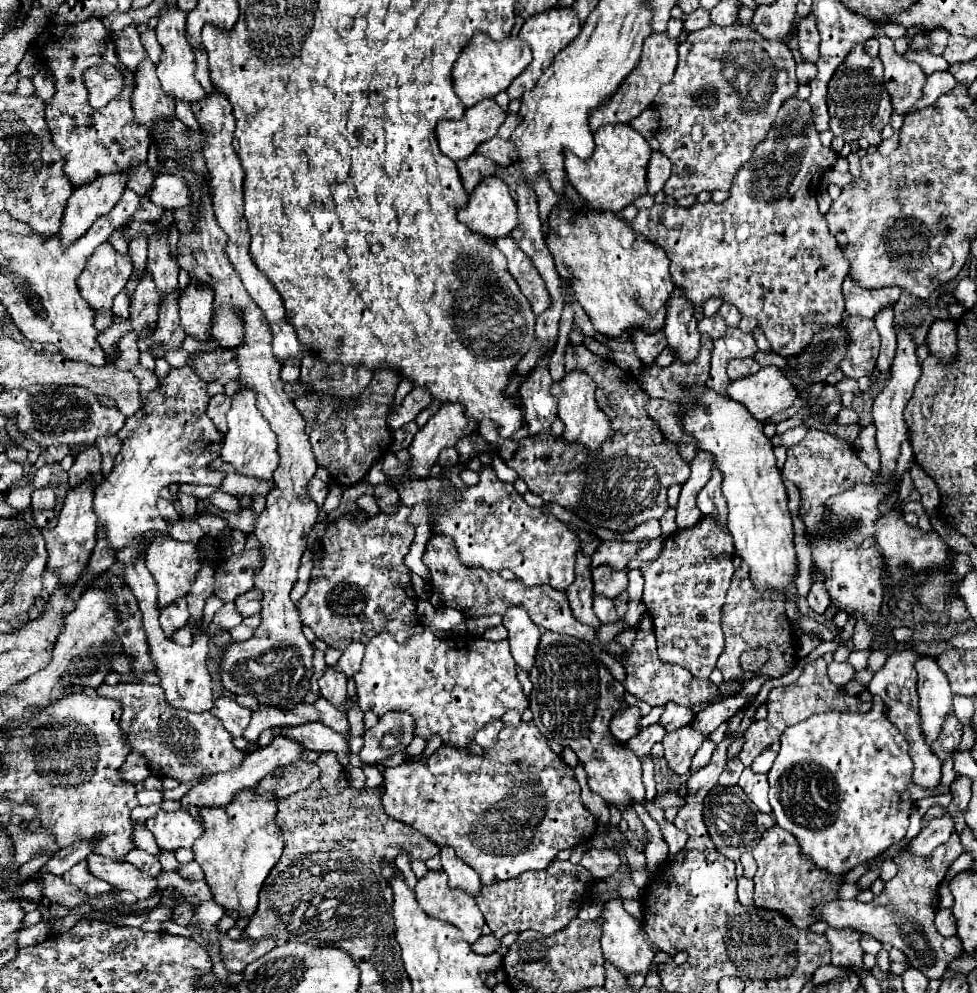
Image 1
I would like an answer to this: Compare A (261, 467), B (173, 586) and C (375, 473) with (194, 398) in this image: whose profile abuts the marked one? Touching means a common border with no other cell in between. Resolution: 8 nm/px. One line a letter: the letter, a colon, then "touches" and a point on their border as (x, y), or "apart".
A: touches (221, 445)
B: touches (177, 539)
C: apart

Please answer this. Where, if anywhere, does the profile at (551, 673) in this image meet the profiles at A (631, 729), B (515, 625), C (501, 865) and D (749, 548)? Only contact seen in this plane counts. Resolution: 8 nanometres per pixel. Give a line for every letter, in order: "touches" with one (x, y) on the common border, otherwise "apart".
A: touches (611, 732)
B: touches (536, 651)
C: touches (539, 730)
D: apart

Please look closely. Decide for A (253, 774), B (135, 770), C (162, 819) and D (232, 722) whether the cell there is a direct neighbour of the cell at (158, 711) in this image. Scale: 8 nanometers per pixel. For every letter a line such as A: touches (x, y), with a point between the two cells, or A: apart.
A: touches (223, 771)
B: touches (145, 759)
C: apart
D: touches (221, 723)

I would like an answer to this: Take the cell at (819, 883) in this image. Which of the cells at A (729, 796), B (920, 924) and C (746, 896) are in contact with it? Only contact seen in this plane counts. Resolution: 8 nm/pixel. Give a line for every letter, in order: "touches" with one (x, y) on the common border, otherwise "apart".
A: touches (760, 836)
B: touches (819, 904)
C: touches (753, 892)

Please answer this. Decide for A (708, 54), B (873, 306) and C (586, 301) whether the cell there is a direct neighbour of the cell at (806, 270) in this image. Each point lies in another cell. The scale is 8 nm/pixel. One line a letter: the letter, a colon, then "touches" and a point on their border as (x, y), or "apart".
A: touches (761, 142)
B: touches (842, 294)
C: touches (658, 246)

